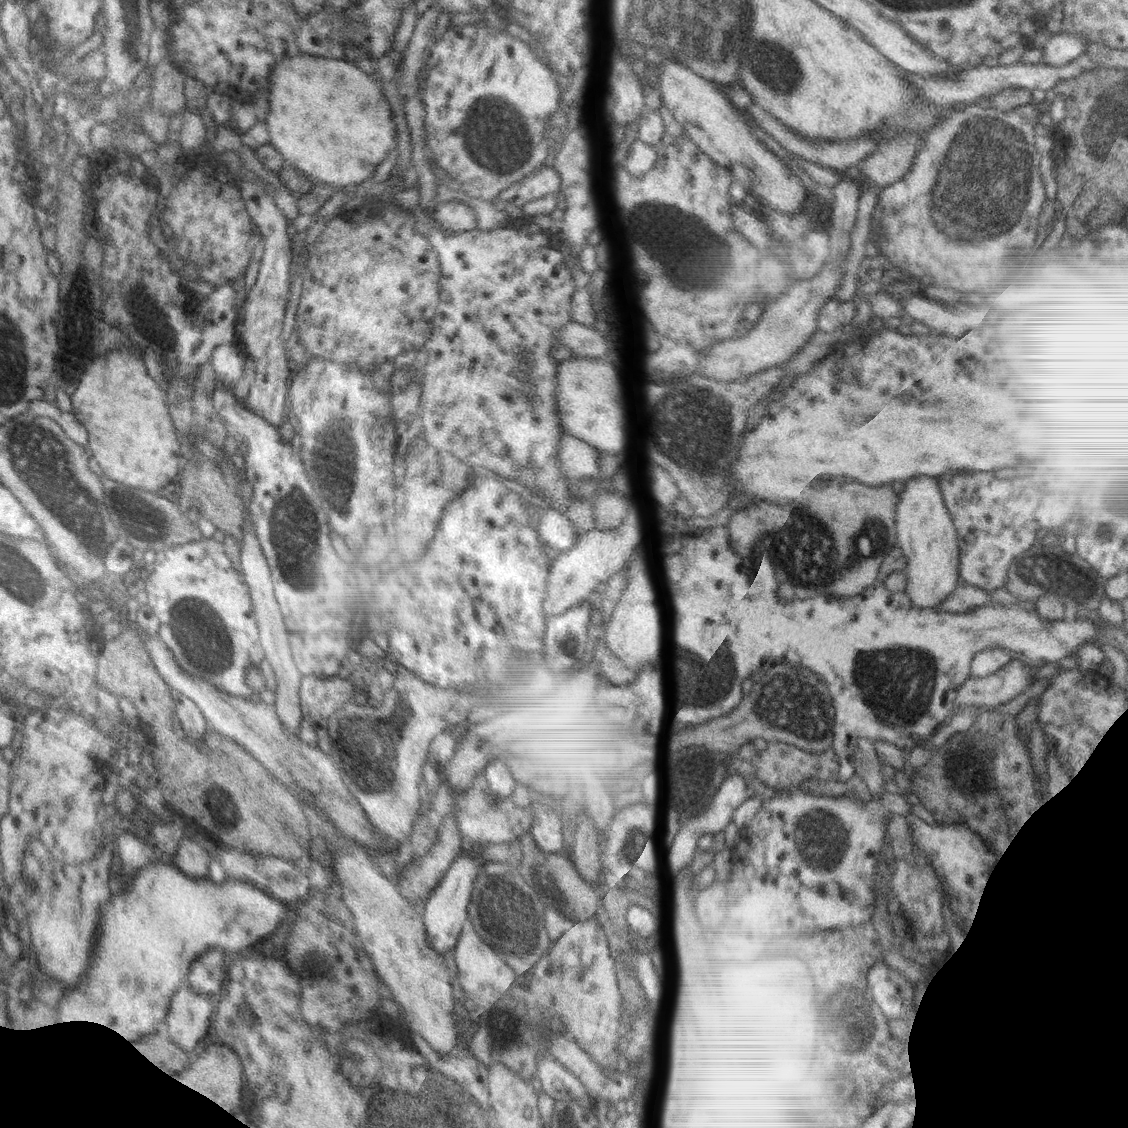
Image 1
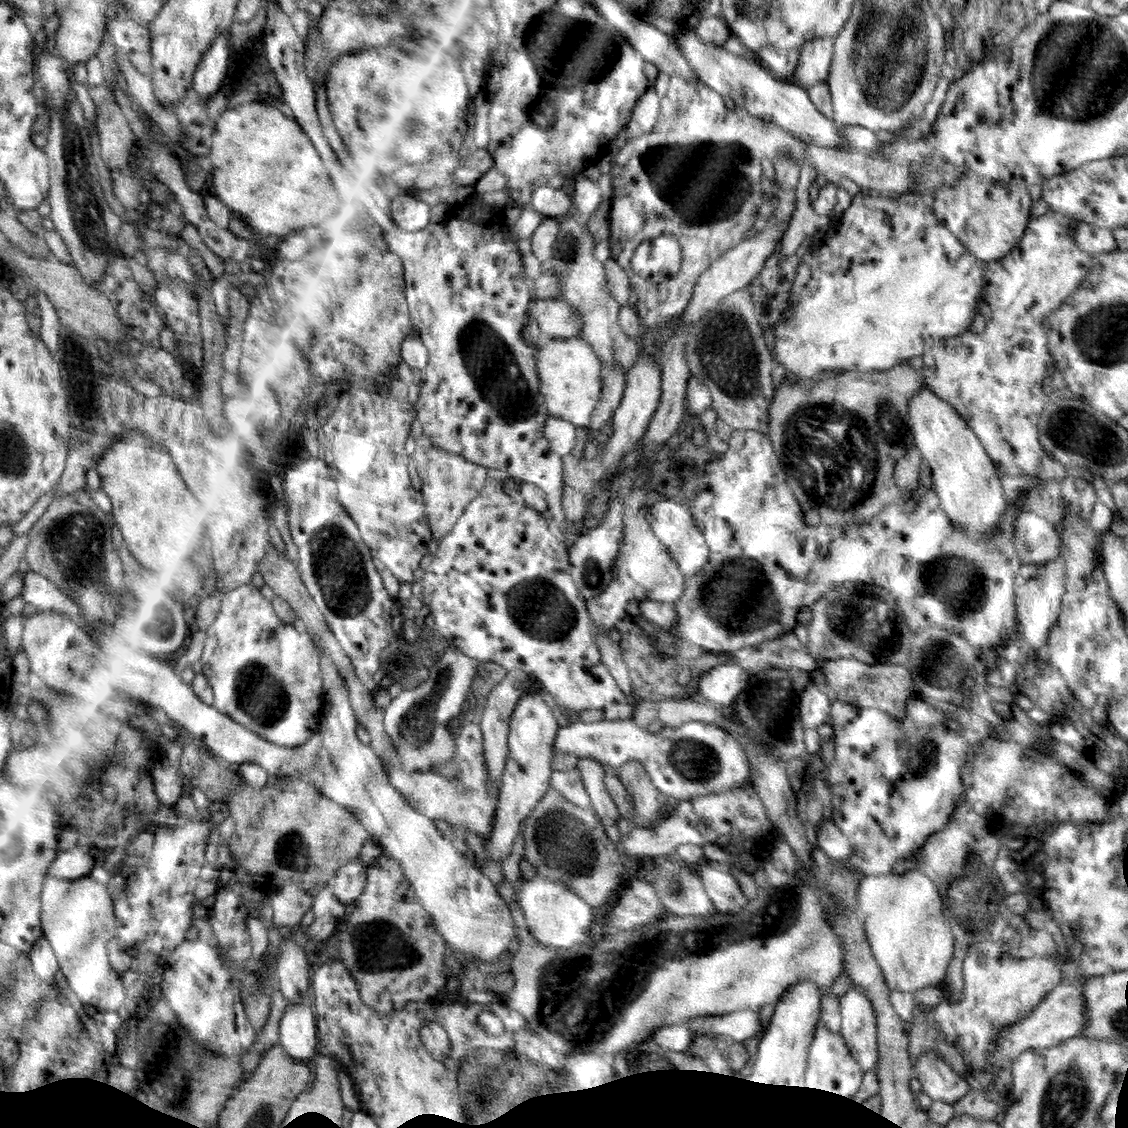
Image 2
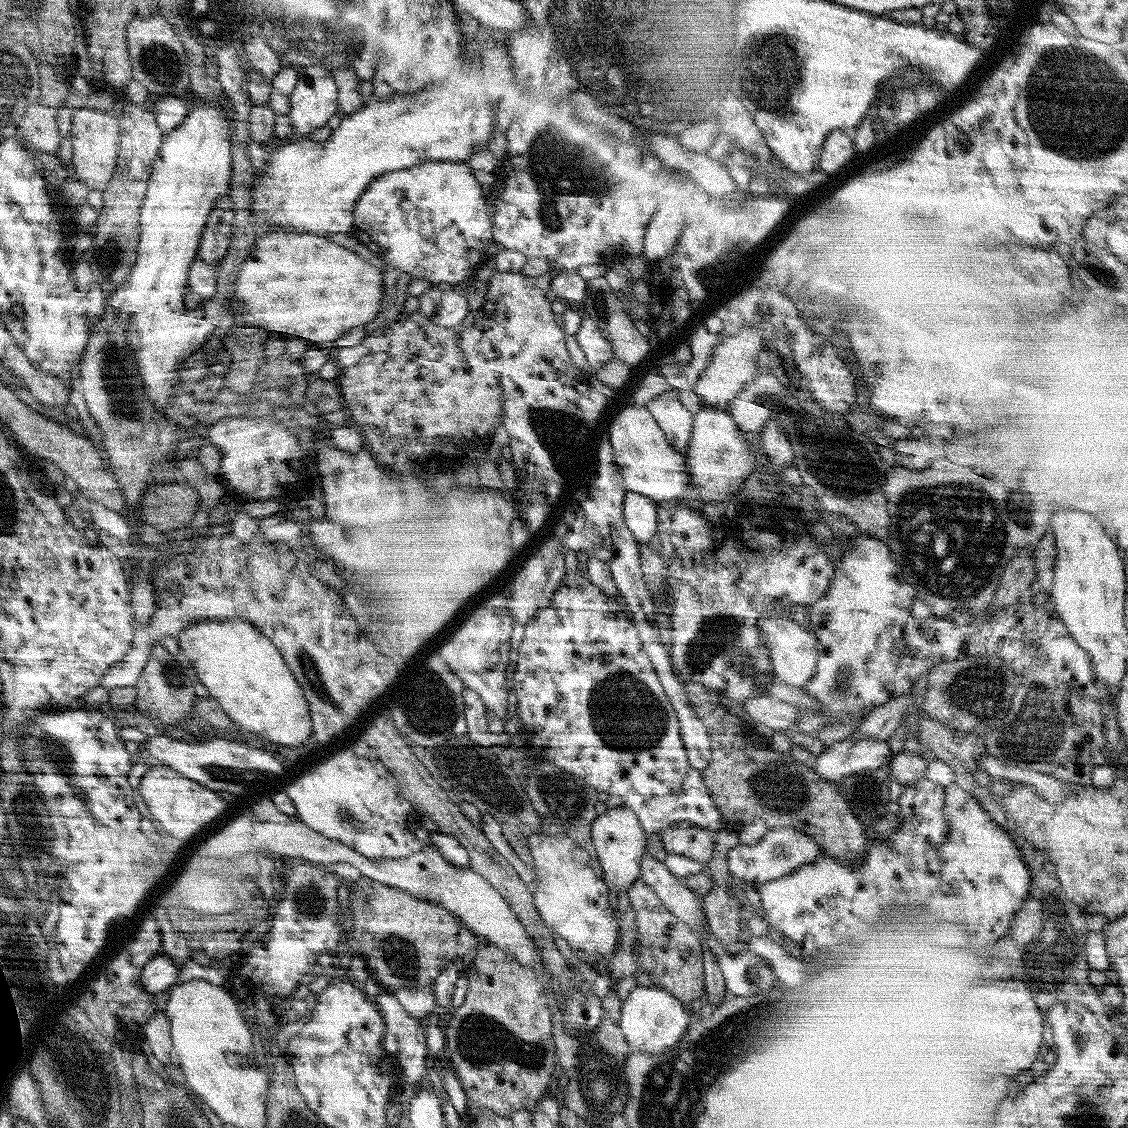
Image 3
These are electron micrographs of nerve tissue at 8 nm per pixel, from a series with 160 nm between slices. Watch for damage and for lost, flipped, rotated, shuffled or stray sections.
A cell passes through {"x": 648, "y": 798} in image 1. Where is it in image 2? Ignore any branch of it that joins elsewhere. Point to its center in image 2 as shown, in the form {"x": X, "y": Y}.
{"x": 721, "y": 686}

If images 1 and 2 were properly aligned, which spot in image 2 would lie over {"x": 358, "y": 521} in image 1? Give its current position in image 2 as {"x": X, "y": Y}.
{"x": 388, "y": 536}

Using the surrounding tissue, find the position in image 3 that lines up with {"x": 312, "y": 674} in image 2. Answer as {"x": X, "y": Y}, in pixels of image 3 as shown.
{"x": 392, "y": 792}

